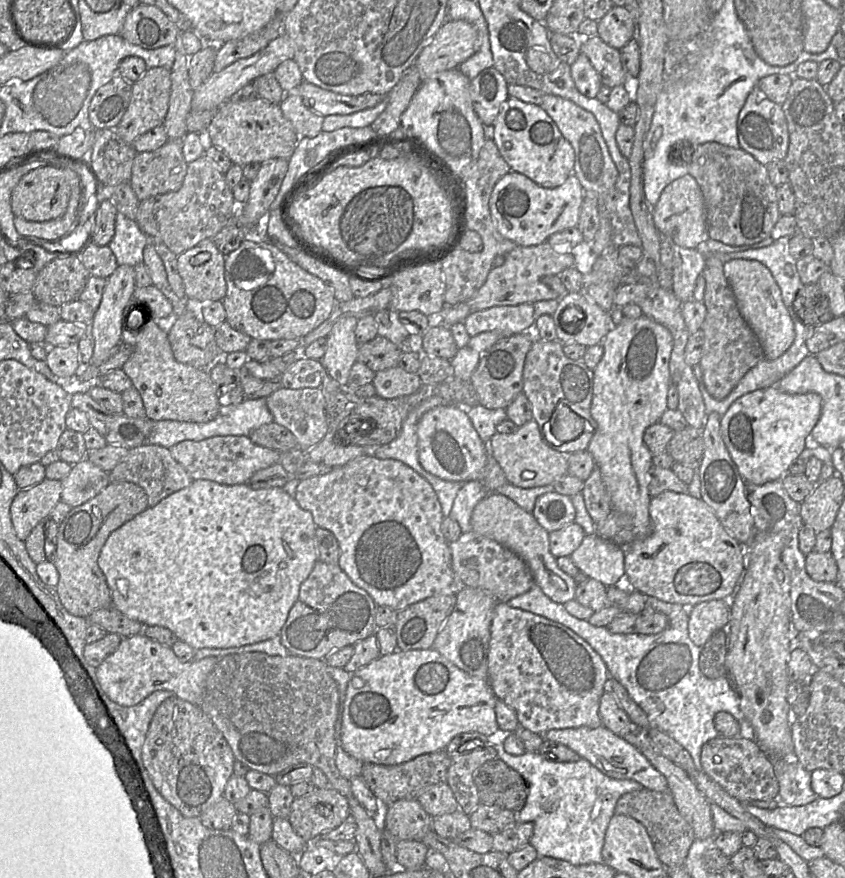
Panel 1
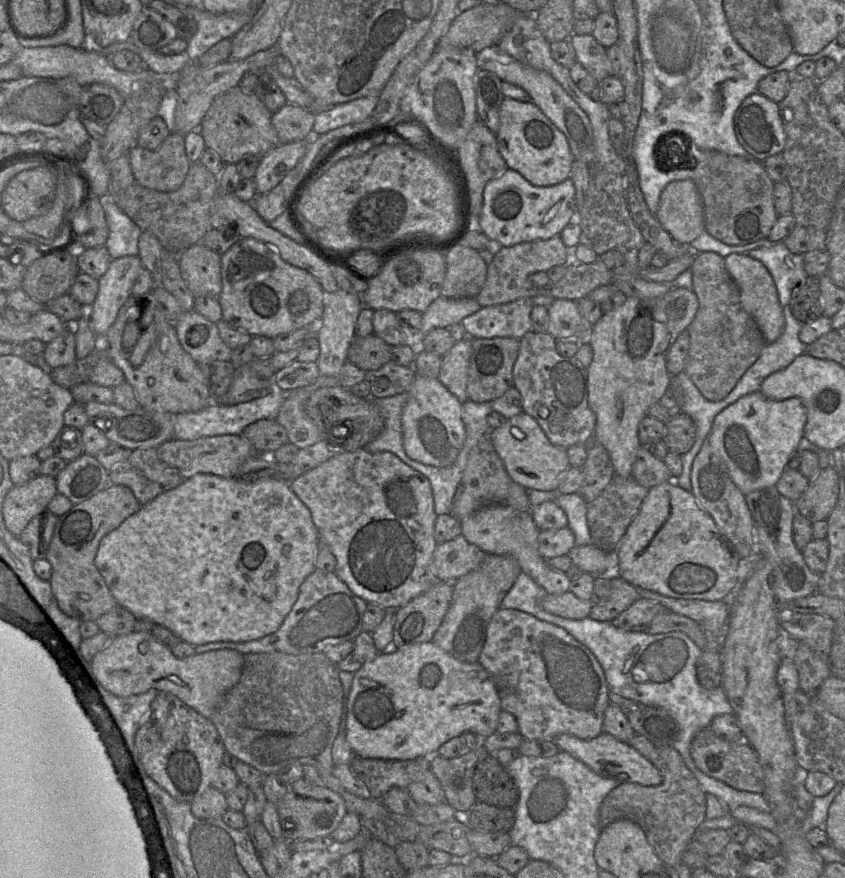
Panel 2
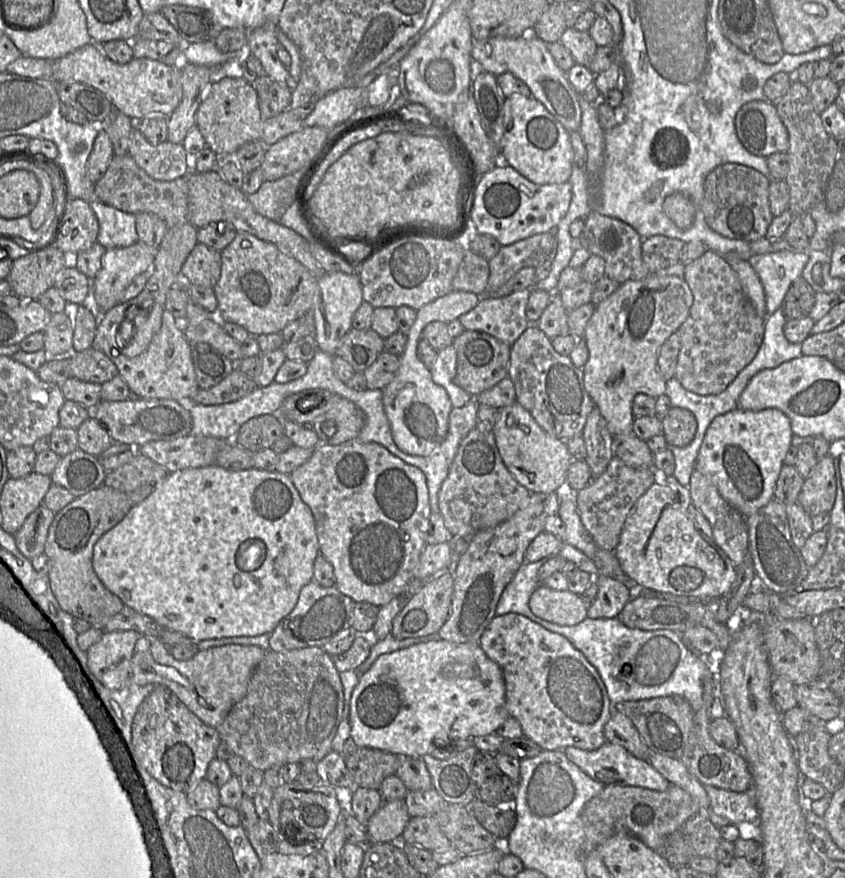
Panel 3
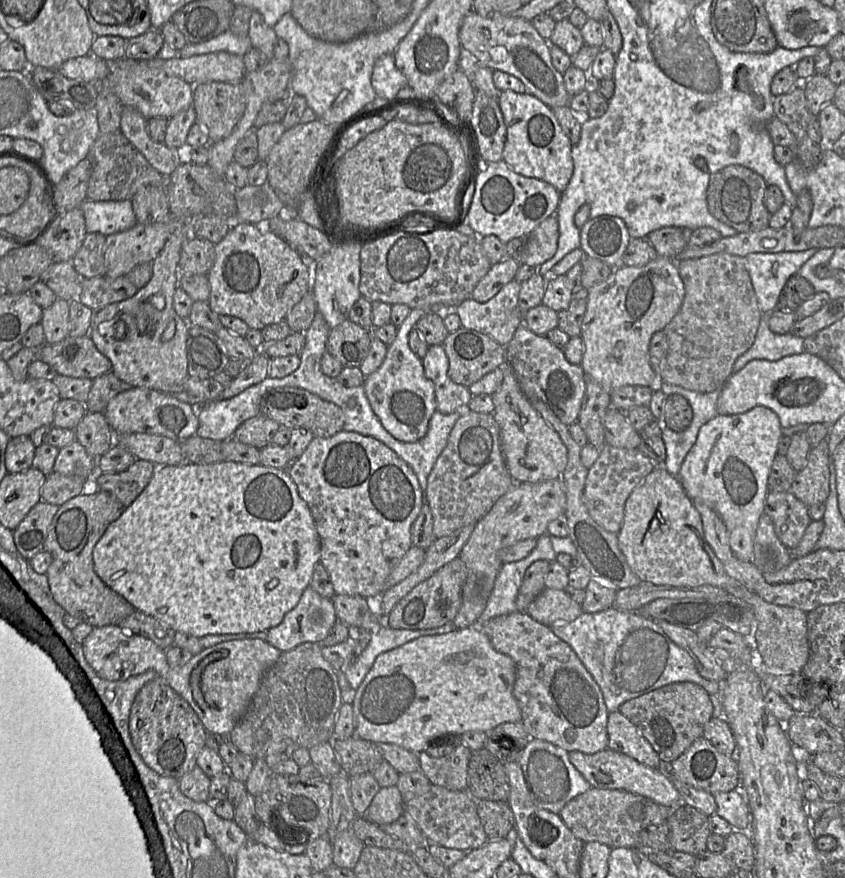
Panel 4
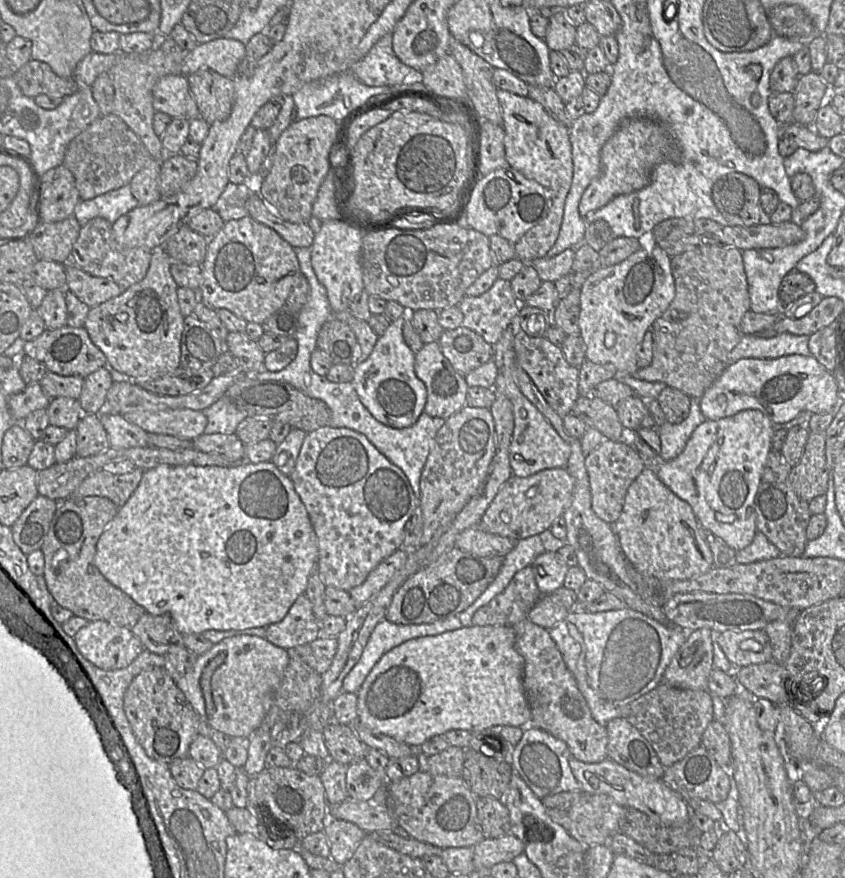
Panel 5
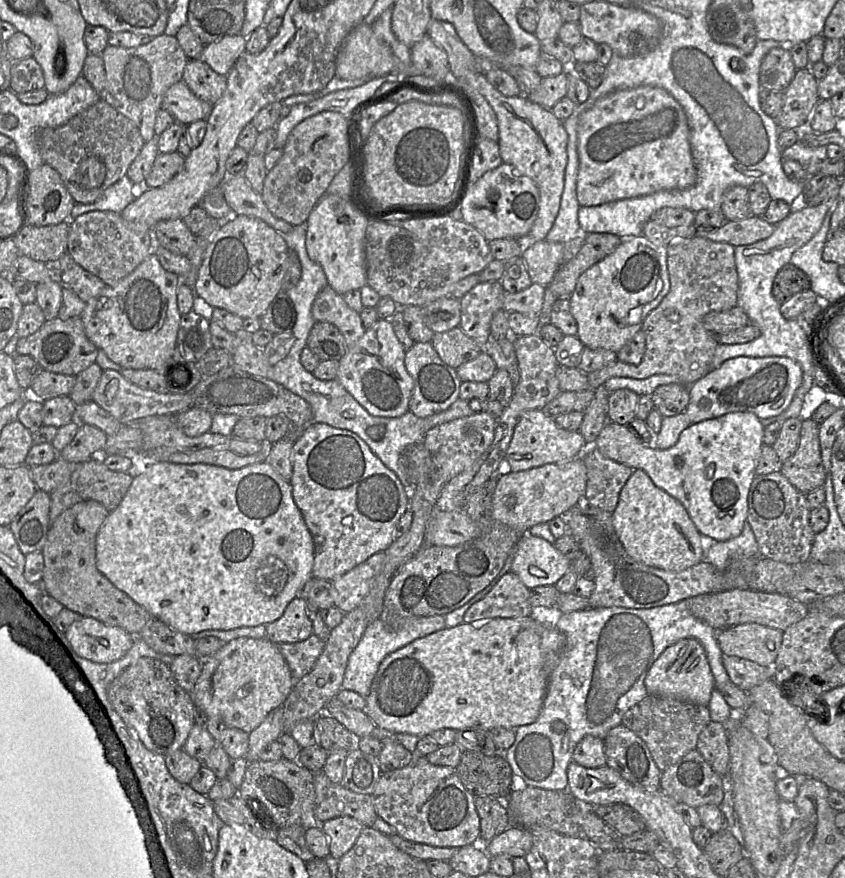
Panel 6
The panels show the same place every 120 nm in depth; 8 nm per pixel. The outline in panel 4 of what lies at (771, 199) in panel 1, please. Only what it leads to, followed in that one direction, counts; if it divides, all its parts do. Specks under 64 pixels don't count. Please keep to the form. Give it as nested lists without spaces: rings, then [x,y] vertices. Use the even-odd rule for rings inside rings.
[[[730,165],[710,178],[706,200],[709,212],[738,233],[747,233],[769,227],[771,214],[764,204],[768,185],[756,172],[741,165]]]

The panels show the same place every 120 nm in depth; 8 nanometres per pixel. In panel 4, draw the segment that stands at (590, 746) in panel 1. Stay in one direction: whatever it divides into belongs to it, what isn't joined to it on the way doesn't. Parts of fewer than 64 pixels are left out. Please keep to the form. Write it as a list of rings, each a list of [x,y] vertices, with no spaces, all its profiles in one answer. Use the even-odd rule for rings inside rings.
[[[609,748],[594,754],[570,751],[568,758],[592,788],[625,790],[665,806],[681,804],[679,792],[663,771],[642,764],[621,752]]]

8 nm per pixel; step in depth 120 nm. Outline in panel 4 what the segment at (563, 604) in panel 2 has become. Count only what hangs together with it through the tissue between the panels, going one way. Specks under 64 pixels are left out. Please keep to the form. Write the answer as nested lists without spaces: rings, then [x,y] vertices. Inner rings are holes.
[[[552,588],[543,589],[526,611],[535,621],[548,627],[559,623],[570,623],[582,612],[581,604],[575,602],[566,590]]]

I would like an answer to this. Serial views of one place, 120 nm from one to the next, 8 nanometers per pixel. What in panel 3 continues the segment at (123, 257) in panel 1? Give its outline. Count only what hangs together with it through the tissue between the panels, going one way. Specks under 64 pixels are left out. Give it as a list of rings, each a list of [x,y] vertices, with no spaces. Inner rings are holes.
[[[93,199],[90,206],[99,223],[97,242],[106,249],[129,247],[139,241],[136,215]]]

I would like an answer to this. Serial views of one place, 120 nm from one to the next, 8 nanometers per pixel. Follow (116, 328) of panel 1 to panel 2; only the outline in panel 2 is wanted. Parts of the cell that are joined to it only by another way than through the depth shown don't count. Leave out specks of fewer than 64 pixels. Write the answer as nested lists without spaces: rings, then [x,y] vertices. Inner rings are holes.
[[[124,256],[112,259],[106,273],[98,279],[97,297],[88,308],[88,319],[98,338],[105,337],[119,310],[132,296],[132,287],[143,268],[139,256]]]

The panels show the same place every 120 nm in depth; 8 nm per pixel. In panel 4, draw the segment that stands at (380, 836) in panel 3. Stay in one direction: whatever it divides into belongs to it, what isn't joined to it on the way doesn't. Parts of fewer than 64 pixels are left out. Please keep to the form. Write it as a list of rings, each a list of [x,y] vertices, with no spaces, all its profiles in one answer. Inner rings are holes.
[[[396,786],[379,789],[365,816],[370,822],[383,826],[395,822],[404,814],[404,801]]]

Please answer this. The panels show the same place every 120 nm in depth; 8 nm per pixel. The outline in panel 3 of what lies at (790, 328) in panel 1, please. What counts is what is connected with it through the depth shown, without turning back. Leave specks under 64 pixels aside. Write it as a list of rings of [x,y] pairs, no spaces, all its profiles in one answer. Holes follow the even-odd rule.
[[[737,253],[725,255],[724,258],[737,273],[742,289],[757,314],[766,319],[768,313],[764,288],[753,267],[747,260],[739,258]]]

